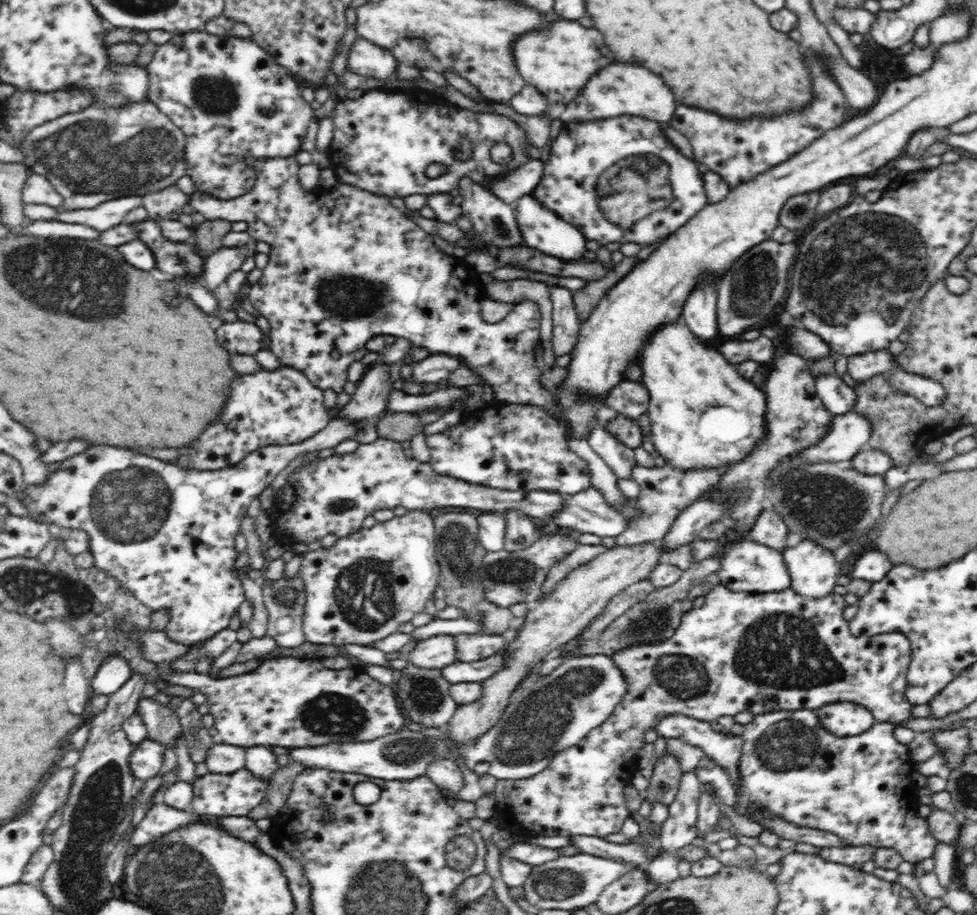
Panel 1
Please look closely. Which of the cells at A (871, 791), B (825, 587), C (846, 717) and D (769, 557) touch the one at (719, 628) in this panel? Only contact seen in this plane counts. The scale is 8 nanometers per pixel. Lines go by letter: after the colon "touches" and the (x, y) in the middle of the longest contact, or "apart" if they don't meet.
A: touches (785, 710)
B: touches (808, 597)
C: touches (849, 701)
D: touches (752, 591)

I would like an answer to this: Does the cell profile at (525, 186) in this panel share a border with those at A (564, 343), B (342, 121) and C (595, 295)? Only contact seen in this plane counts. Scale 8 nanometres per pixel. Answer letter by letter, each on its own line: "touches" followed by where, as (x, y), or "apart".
A: apart
B: touches (513, 169)
C: apart

